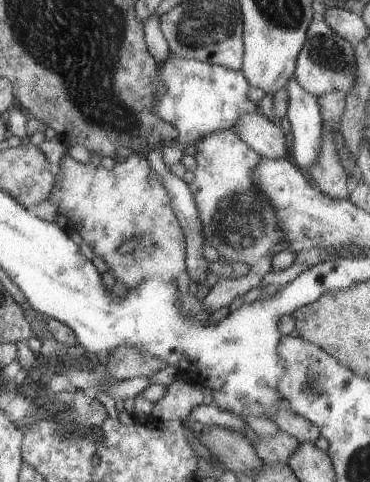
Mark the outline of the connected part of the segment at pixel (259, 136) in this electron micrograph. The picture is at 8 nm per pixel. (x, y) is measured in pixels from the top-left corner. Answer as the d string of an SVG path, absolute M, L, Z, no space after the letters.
M259 111L241 116L232 131L260 158L278 160L287 155L288 148L280 125L268 121Z

